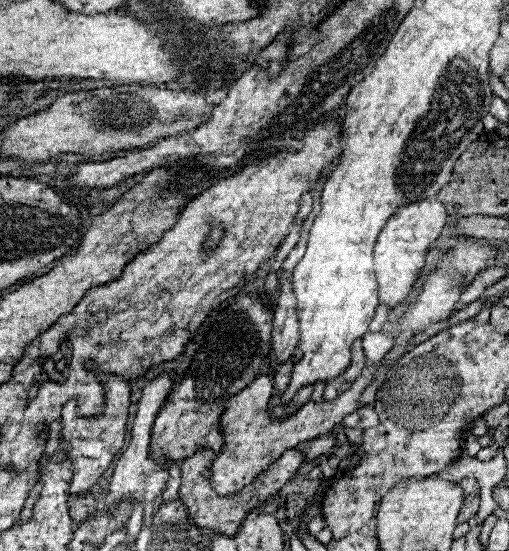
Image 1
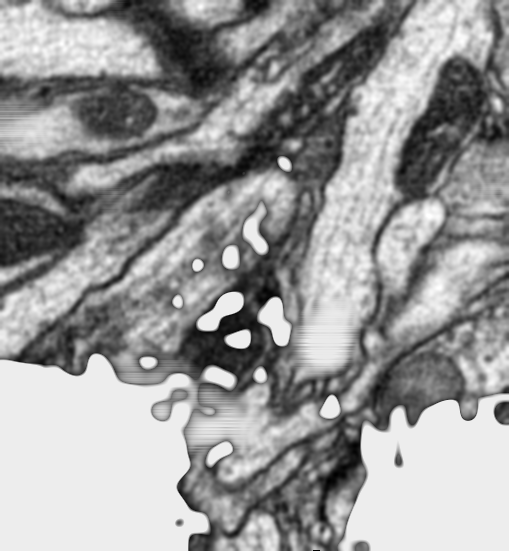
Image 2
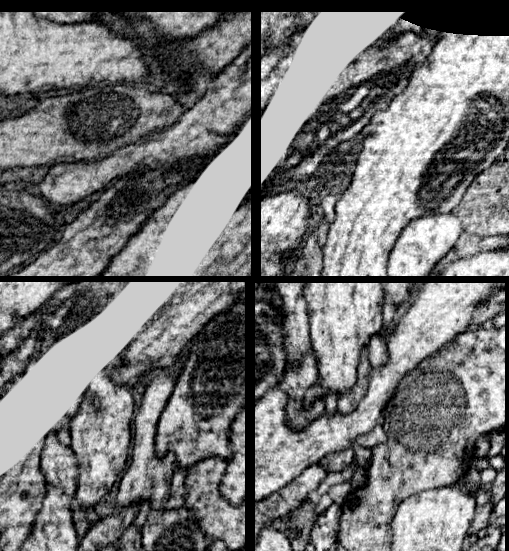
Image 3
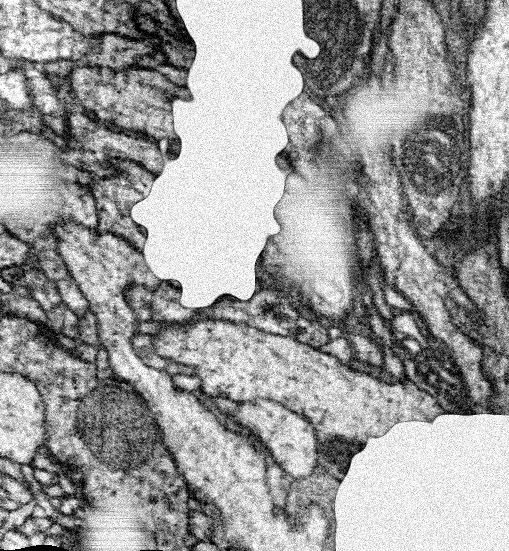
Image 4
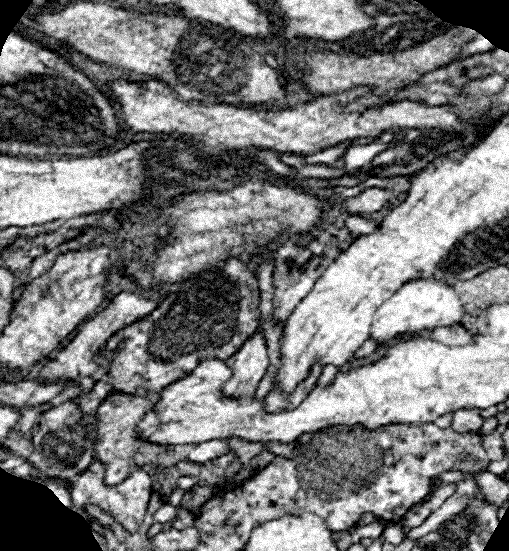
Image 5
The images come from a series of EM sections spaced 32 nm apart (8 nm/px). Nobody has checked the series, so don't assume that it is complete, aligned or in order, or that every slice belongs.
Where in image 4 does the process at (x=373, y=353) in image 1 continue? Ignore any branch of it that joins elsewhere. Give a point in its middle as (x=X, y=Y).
(x=189, y=384)

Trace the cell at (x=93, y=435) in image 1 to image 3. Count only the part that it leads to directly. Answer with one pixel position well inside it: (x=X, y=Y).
(x=102, y=439)

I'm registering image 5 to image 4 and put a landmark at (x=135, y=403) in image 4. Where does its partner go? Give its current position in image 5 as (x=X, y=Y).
(x=325, y=436)

